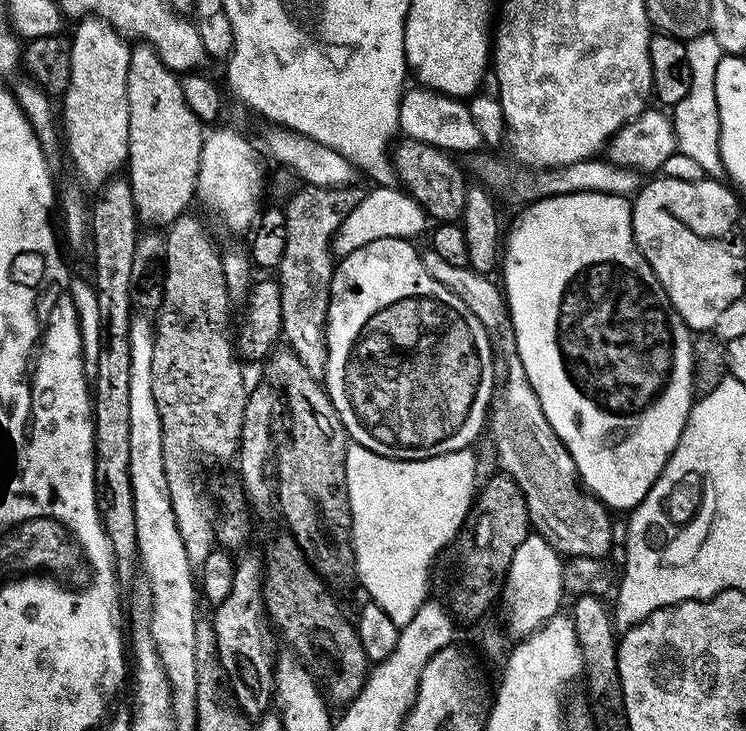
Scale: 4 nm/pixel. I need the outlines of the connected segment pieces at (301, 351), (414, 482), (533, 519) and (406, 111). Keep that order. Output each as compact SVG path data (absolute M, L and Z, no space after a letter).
M304 186L287 197L284 213L286 214L286 250L282 254L282 262L278 269L278 283L280 286L280 297L282 298L283 337L289 348L295 353L306 370L316 379L324 375L325 364L328 361L327 344L327 321L328 307L330 306L330 286L332 285L332 274L334 271L334 257L330 251L332 237L335 236L344 215L361 198L355 187L345 186L342 188L315 188Z
M355 442L348 445L346 450L346 490L348 491L350 510L352 511L352 549L356 555L354 576L357 581L360 579L361 586L368 591L367 599L373 604L382 606L382 610L386 610L386 614L390 614L390 622L394 622L399 629L404 628L406 622L410 622L410 618L414 618L414 614L418 614L418 610L424 605L425 600L429 599L428 575L432 572L432 563L435 562L436 555L444 547L445 551L455 541L460 529L465 527L466 521L469 519L474 495L478 490L478 480L476 482L476 456L474 453L475 451L472 448L463 448L462 450L454 450L450 454L431 456L421 460L395 460L389 456L374 454L370 450L366 450L366 446Z
M515 354L509 355L508 365L502 368L502 383L498 395L490 408L490 432L496 443L496 460L500 463L499 471L505 476L514 478L526 498L528 517L535 535L546 538L555 552L561 557L598 556L607 557L612 548L612 520L609 509L597 500L583 484L576 473L574 458L570 458L570 450L554 434L550 422L546 422L546 414L542 414L542 402L538 402L538 394L530 386L526 378L526 370L522 370L522 362Z
M409 87L400 100L399 131L404 132L403 135L407 139L429 144L449 154L472 154L479 149L476 147L484 144L482 134L478 132L478 126L474 126L470 110L463 99L447 96L445 92L436 92L432 88L415 87Z

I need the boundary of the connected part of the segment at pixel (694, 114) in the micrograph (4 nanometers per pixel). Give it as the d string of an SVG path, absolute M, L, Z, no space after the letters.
M705 34L687 41L688 49L686 55L690 57L690 94L686 94L686 98L682 98L682 102L678 102L674 106L671 113L672 125L676 131L676 146L682 153L690 158L694 158L694 162L698 162L698 166L702 166L705 177L723 181L726 173L724 163L720 157L720 119L718 118L718 102L714 94L714 74L718 74L718 62L722 55L718 42L710 34Z

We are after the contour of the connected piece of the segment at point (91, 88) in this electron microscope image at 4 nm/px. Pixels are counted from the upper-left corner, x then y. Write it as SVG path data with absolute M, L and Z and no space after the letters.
M84 18L77 24L80 25L76 33L70 36L70 86L62 97L62 140L68 143L68 156L81 176L79 179L89 189L92 187L96 190L115 177L128 159L130 110L126 82L130 66L130 44L106 20Z

